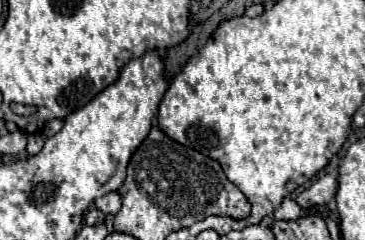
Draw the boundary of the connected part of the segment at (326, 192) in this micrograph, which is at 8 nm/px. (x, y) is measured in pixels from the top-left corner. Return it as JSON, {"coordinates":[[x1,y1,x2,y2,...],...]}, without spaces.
{"coordinates":[[325,174,315,184,311,184,307,190,303,190,295,200,301,208,309,208,313,204,329,204,337,192,337,178,331,174]]}

